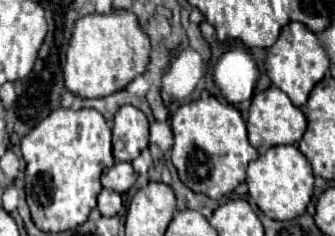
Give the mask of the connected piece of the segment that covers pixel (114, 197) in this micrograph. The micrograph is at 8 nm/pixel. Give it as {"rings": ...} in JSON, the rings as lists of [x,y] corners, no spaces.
{"rings":[[[102,189],[98,195],[98,209],[102,217],[114,217],[122,209],[122,199],[112,189]]]}

